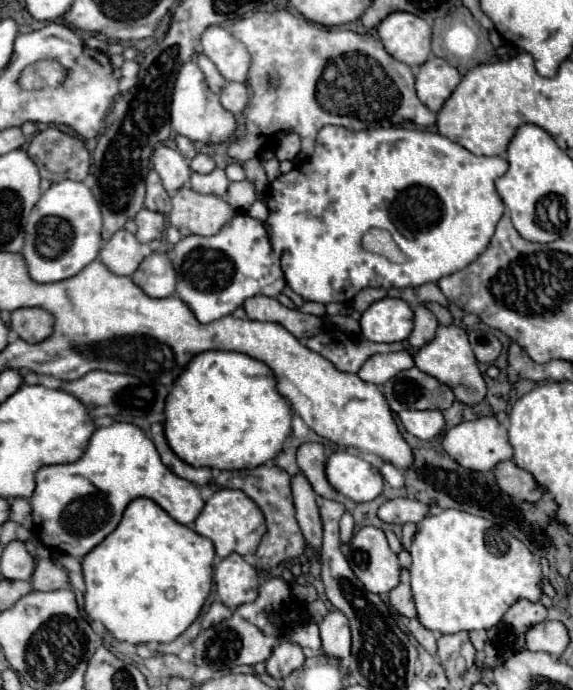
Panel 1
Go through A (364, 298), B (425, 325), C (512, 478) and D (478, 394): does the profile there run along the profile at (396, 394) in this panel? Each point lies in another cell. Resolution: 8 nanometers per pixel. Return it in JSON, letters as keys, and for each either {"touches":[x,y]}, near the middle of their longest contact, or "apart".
{"A":"apart","B":"apart","C":"apart","D":{"touches":[438,380]}}

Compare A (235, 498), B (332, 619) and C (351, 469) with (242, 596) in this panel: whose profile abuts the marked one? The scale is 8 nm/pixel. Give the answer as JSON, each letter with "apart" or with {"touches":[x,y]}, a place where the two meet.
{"A":{"touches":[231,553]},"B":"apart","C":"apart"}

